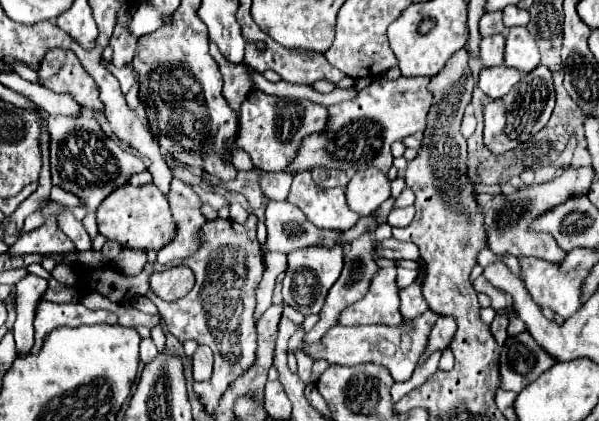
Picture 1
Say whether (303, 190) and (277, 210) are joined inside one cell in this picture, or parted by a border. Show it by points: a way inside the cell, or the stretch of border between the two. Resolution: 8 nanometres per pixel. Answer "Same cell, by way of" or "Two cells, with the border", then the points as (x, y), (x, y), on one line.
Two cells, with the border (287, 201), (297, 206), (313, 225), (316, 225), (319, 229), (330, 230)

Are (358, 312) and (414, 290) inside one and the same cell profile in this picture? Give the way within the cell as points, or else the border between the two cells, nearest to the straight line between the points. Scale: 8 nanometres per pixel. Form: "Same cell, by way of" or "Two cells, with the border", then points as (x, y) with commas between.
Two cells, with the border (399, 289), (399, 309), (404, 320)

